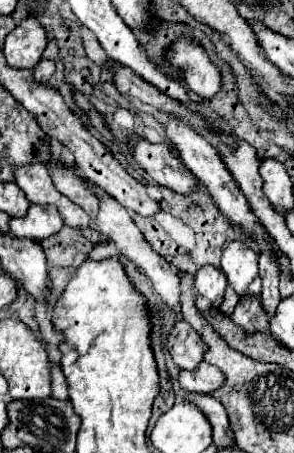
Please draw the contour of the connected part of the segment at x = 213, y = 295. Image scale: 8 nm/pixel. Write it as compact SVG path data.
M212 265L202 267L194 279L194 289L204 295L212 303L212 307L220 307L220 303L224 301L226 285L228 283L224 279L224 273L220 269L214 269Z

